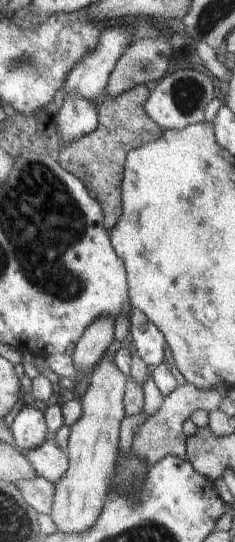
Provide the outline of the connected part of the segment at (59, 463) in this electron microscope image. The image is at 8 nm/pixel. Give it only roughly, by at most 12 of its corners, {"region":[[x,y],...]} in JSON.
{"region":[[50,437],[24,453],[42,477],[58,486],[69,452]]}

